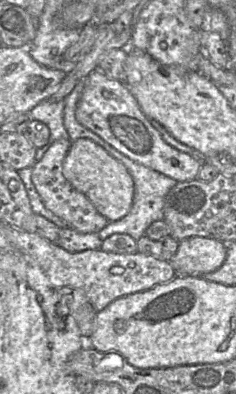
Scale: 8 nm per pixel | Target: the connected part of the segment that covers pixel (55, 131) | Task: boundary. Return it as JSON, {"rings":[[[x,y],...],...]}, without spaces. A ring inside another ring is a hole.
{"rings":[[[45,99],[34,106],[28,115],[31,120],[38,120],[43,122],[49,129],[49,139],[48,142],[36,149],[35,160],[40,160],[44,153],[47,151],[48,147],[58,139],[67,139],[69,135],[64,127],[63,123],[63,110],[64,101],[51,101]]]}

